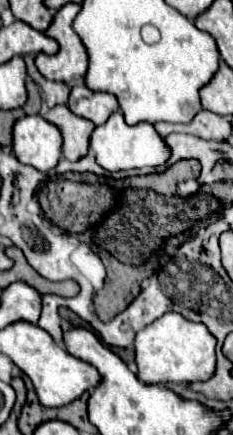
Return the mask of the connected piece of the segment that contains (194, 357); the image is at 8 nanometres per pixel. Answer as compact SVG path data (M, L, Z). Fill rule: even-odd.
M166 313L136 333L136 365L138 379L146 385L158 383L194 383L206 381L216 365L216 339L200 323L192 323L180 313Z

